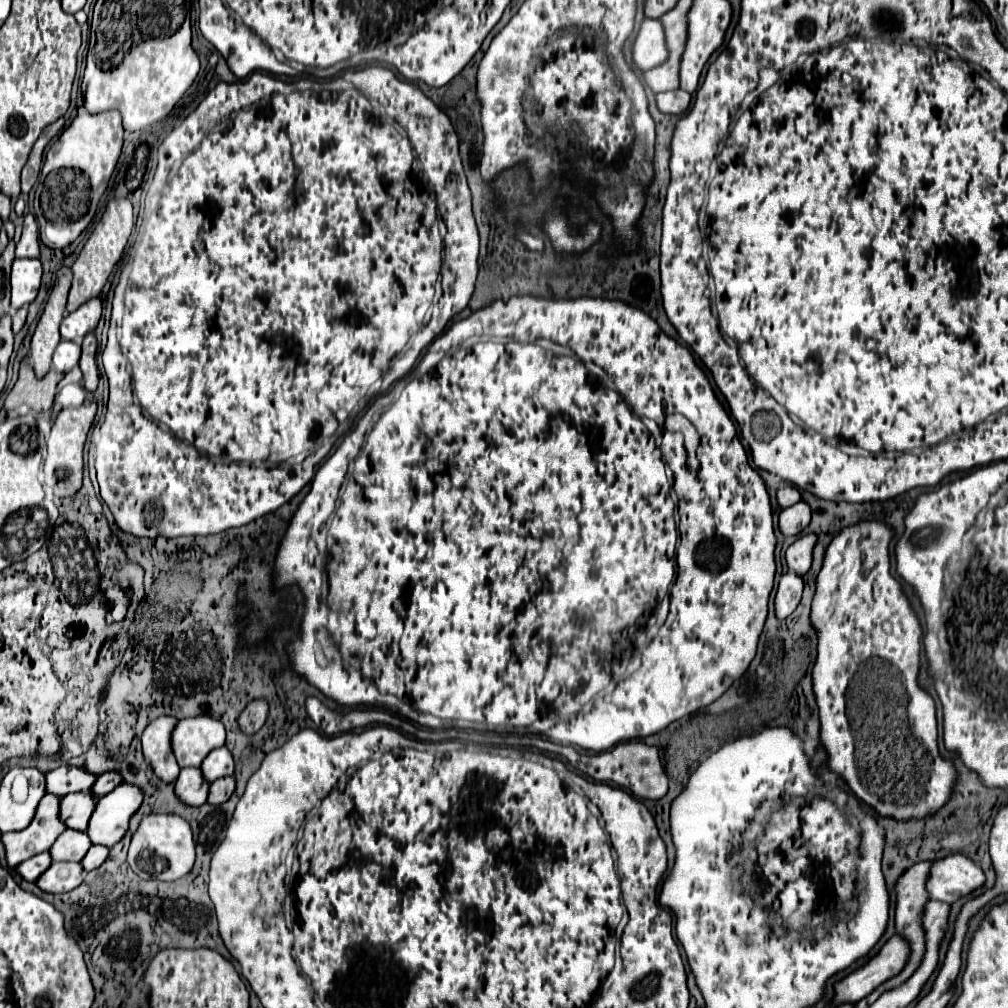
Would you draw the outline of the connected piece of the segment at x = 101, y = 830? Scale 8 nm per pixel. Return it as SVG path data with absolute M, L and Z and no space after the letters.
M129 782L101 796L87 828L93 844L105 844L109 848L117 844L129 830L129 820L141 808L143 798L143 790Z

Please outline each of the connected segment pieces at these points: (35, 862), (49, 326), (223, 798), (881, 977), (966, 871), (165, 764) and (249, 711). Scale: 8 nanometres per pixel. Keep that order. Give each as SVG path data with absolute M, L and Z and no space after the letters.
M45 850L45 852L41 852L41 854L37 854L37 856L21 862L21 864L17 866L17 872L19 872L25 880L35 882L35 880L51 866L51 862L53 862L53 860L51 860L51 854Z
M67 266L59 268L55 276L55 286L49 294L47 306L39 318L39 324L35 328L35 334L31 338L31 356L35 360L35 374L45 376L51 368L51 356L61 340L59 336L59 324L65 314L65 302L71 288L71 270Z
M225 776L221 780L211 782L211 790L209 790L209 804L223 804L231 798L231 794L235 792L235 778L233 776Z
M893 936L887 940L887 944L879 950L877 956L873 956L865 966L843 978L835 984L835 1000L833 1004L841 1002L859 1002L861 998L869 996L877 986L881 986L885 980L897 976L907 960L911 956L911 946L905 936Z
M951 854L943 860L933 862L929 878L931 900L941 900L947 904L965 898L985 884L985 874L979 864L963 854Z
M159 716L143 730L141 736L145 758L149 758L155 774L165 782L175 782L181 770L171 750L171 732L175 730L175 724L177 718Z
M253 700L243 710L243 714L239 718L241 730L245 734L253 734L253 732L257 732L265 724L265 718L267 718L267 702L265 700Z

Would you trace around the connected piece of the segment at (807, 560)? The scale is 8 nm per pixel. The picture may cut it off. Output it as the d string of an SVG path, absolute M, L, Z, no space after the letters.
M805 534L805 536L797 538L787 548L787 566L789 566L789 570L803 576L811 568L811 554L813 554L815 542L817 542L815 534Z

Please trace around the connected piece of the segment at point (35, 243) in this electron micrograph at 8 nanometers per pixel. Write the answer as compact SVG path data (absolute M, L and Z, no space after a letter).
M27 214L23 222L23 234L17 242L15 250L17 258L39 258L39 232L37 232L37 220Z

